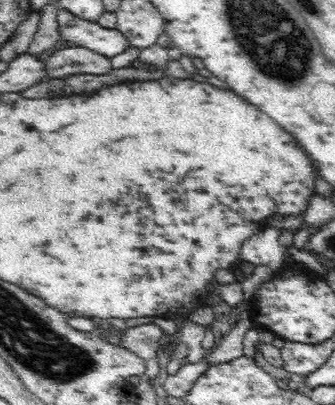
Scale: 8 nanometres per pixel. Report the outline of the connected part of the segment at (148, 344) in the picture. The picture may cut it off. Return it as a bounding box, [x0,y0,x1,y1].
[120,323,169,380]

